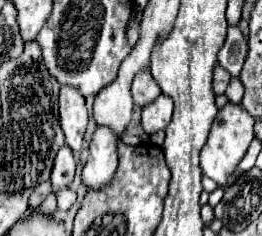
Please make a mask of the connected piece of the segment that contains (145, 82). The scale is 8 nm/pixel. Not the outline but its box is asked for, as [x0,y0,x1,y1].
[131,68,161,106]

